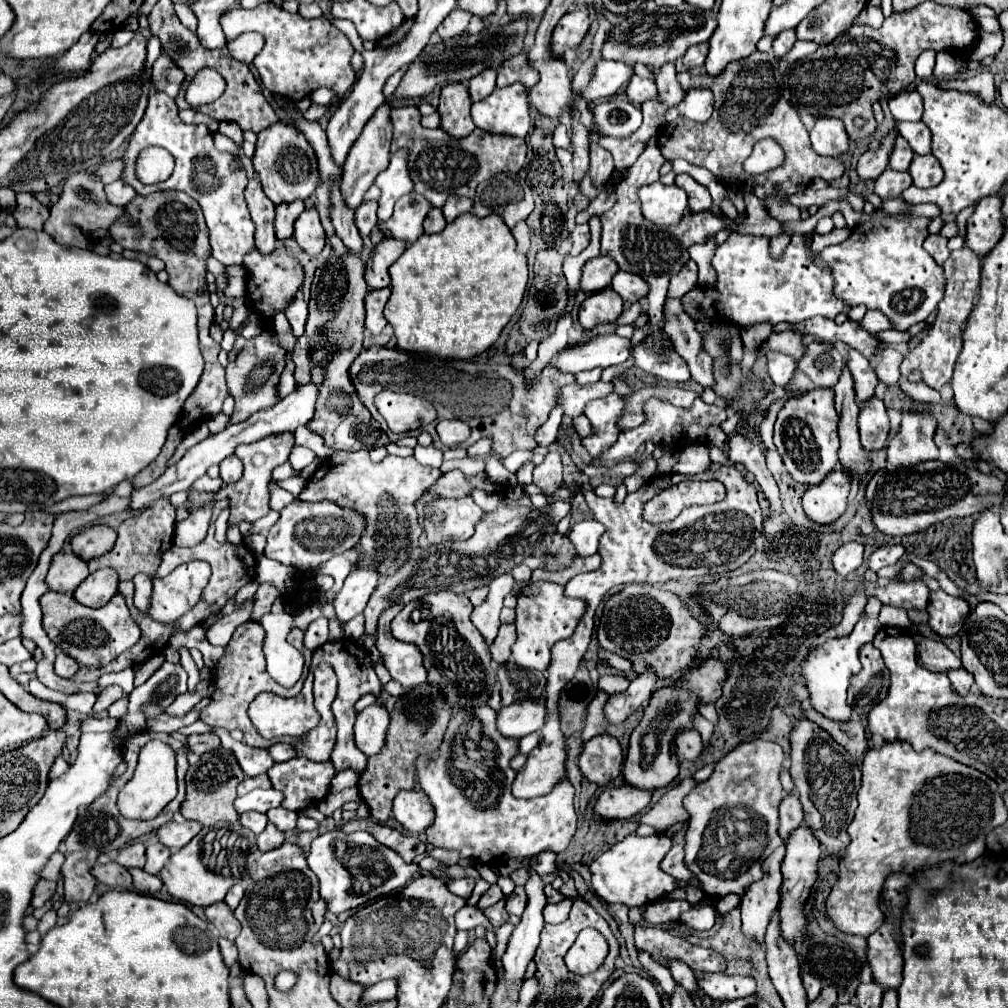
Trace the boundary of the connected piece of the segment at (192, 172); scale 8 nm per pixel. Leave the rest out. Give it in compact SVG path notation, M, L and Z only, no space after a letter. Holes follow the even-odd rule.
M153 92L149 96L149 106L145 110L145 116L139 122L139 126L131 138L129 150L125 152L123 160L125 160L123 182L133 186L139 194L151 194L157 190L183 190L185 194L189 194L193 200L199 202L199 206L203 208L207 226L209 226L213 256L223 266L229 268L235 264L243 264L243 258L247 254L251 254L251 250L255 248L255 244L253 244L255 224L253 224L247 204L243 200L243 190L249 182L243 164L233 154L221 152L215 148L213 134L209 132L209 128L205 124L181 122L181 118L177 114L177 104L167 94ZM147 146L167 148L175 156L175 170L167 178L167 182L147 186L137 180L135 162L137 162L139 152Z

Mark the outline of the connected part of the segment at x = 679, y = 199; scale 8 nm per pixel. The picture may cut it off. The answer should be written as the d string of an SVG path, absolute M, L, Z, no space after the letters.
M661 182L643 186L639 190L641 212L645 220L659 226L679 224L687 212L687 194L677 186L665 186Z

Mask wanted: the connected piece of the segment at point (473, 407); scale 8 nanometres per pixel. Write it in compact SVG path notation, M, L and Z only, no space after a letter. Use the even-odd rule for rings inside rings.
M371 346L367 350L363 350L353 366L349 368L349 374L353 378L353 384L357 386L357 394L363 400L363 404L369 408L369 412L373 414L373 418L383 420L373 404L375 396L383 390L393 390L393 392L409 392L409 394L417 394L423 398L429 398L429 402L435 404L437 408L437 420L445 420L445 418L459 418L463 422L467 422L473 430L471 438L467 440L467 444L463 444L463 448L467 448L469 444L477 442L485 432L493 438L493 452L499 458L507 458L511 452L515 450L533 450L537 448L537 440L535 434L537 430L547 422L549 412L555 408L553 398L557 396L557 390L561 386L567 386L569 382L575 382L573 374L561 374L559 370L553 370L553 366L545 366L541 378L537 380L535 386L525 386L525 378L523 372L517 372L507 360L499 362L499 364L479 364L479 362L461 362L461 360L441 360L441 358L425 358L425 356L415 356L415 354L407 354L403 350L391 350L391 348L383 348L383 346ZM527 408L527 418L521 416L521 410Z

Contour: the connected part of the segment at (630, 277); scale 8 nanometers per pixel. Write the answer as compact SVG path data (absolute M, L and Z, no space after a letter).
M619 270L613 276L611 288L623 298L623 302L629 302L629 304L645 298L647 292L649 292L649 286L645 286L645 280L643 278L639 278L637 274L623 272L623 270Z

